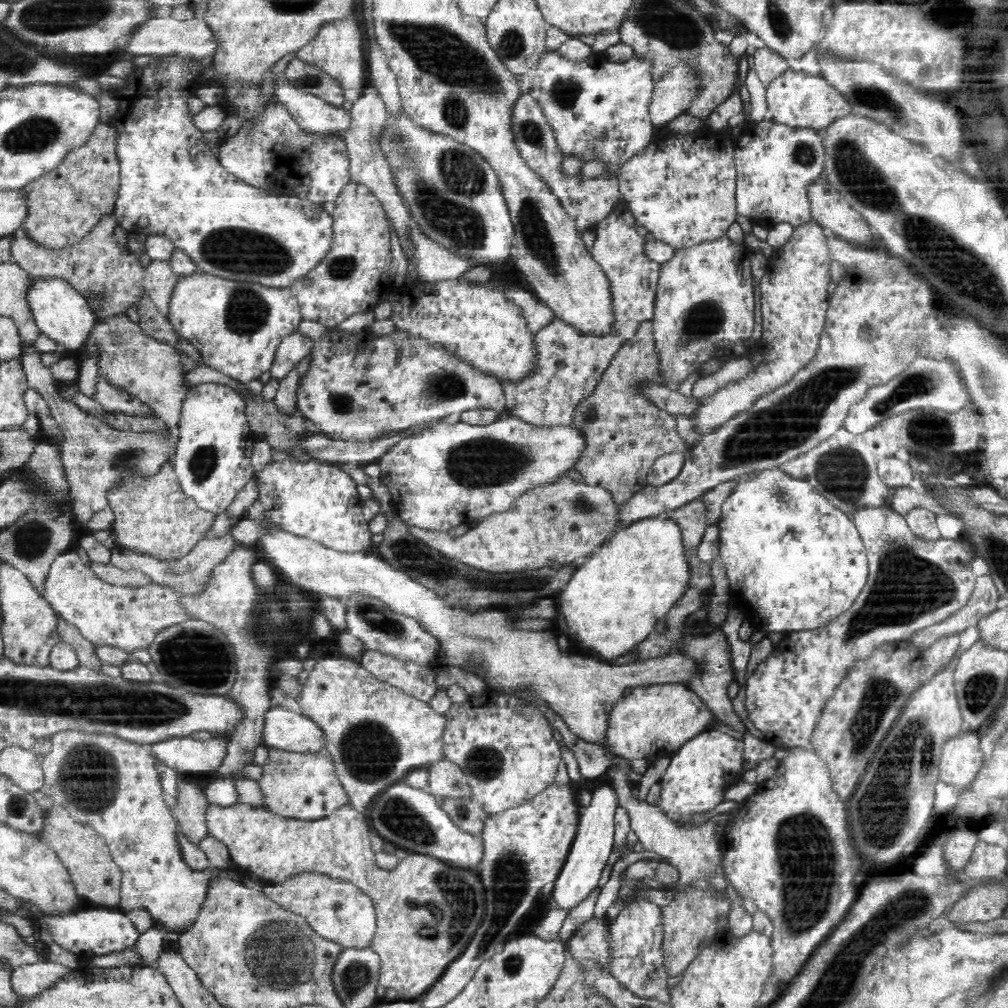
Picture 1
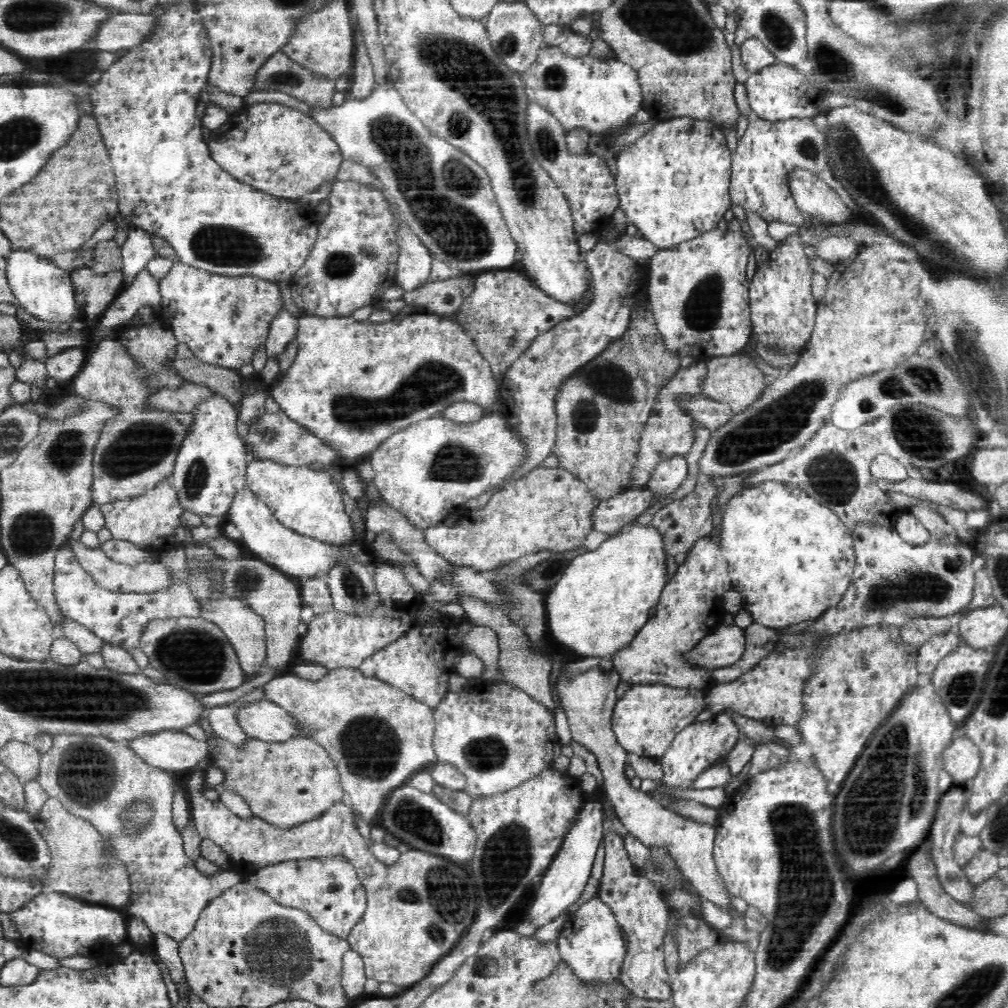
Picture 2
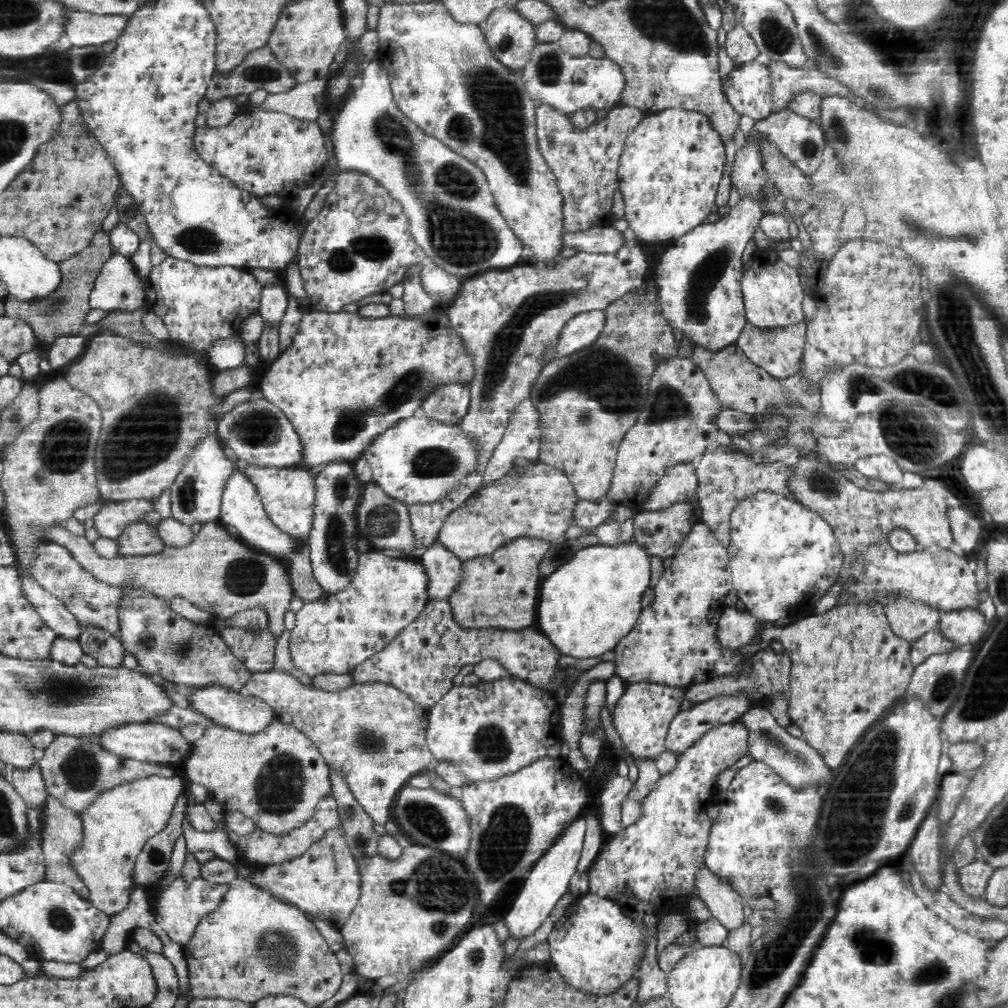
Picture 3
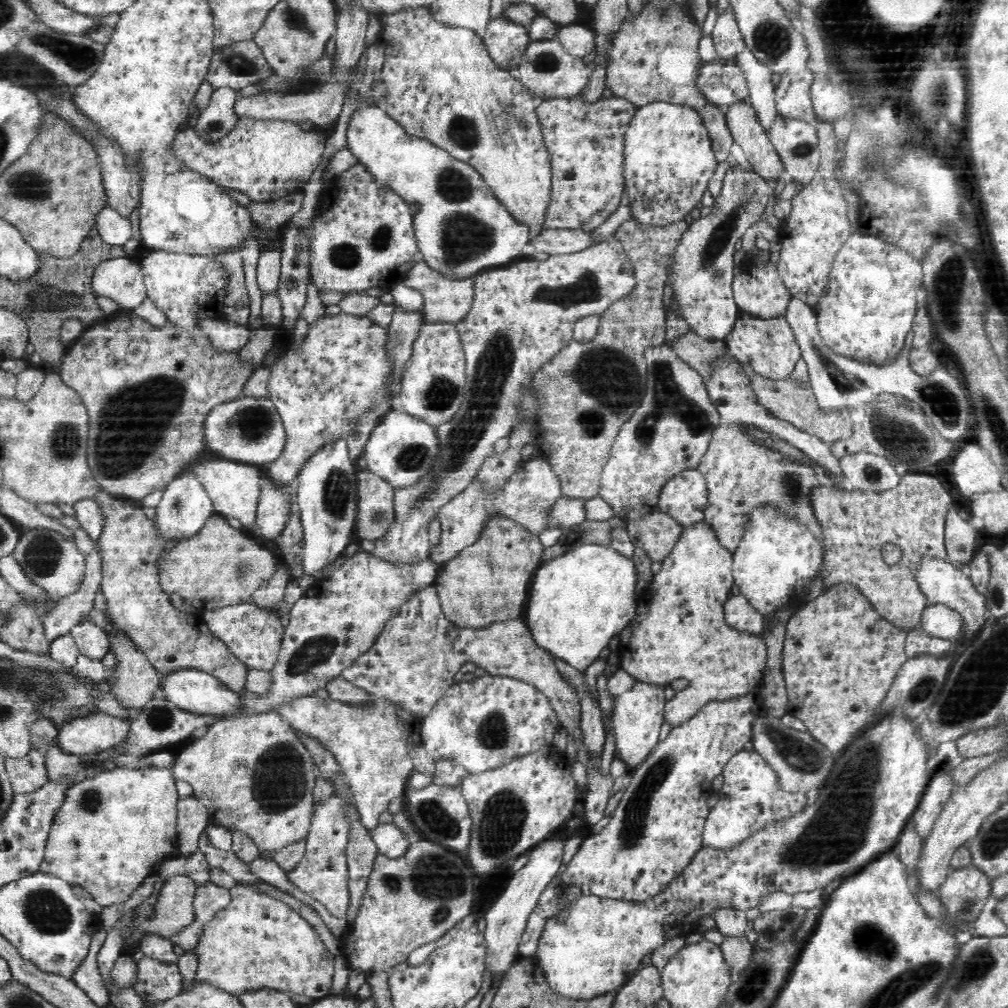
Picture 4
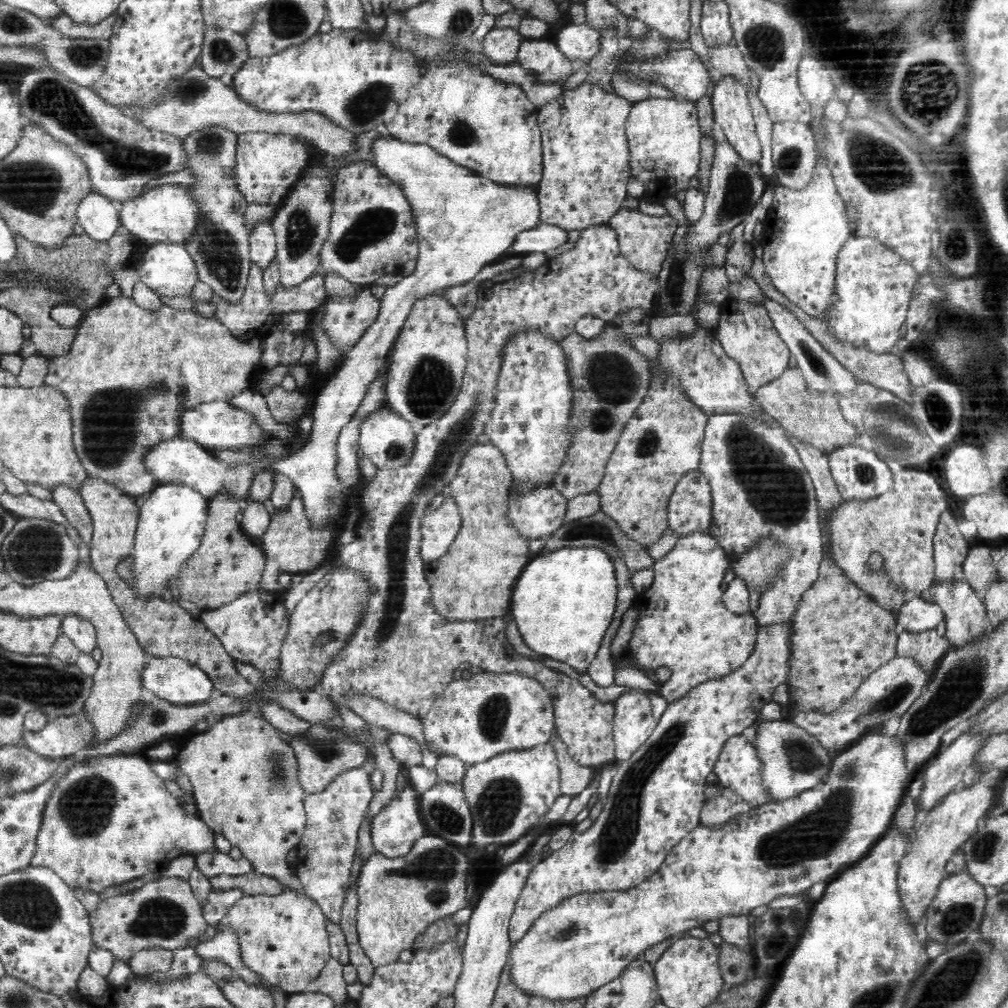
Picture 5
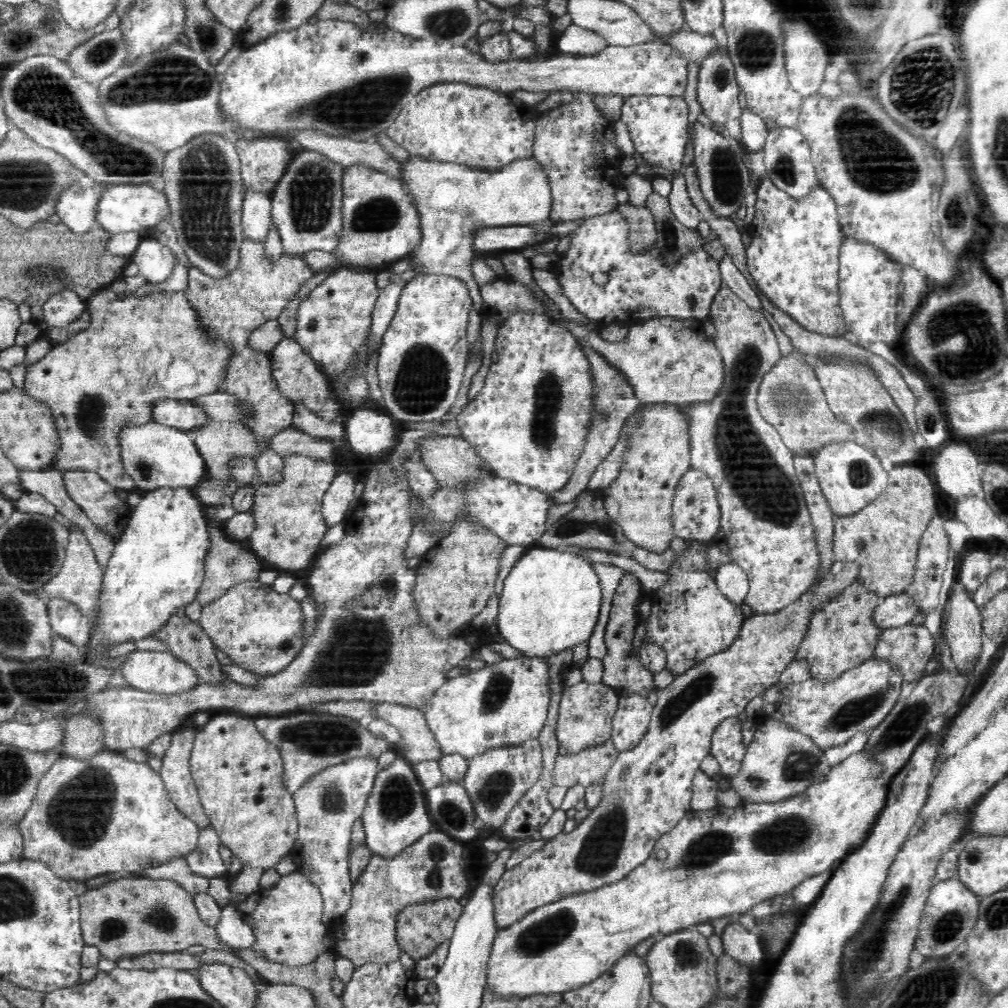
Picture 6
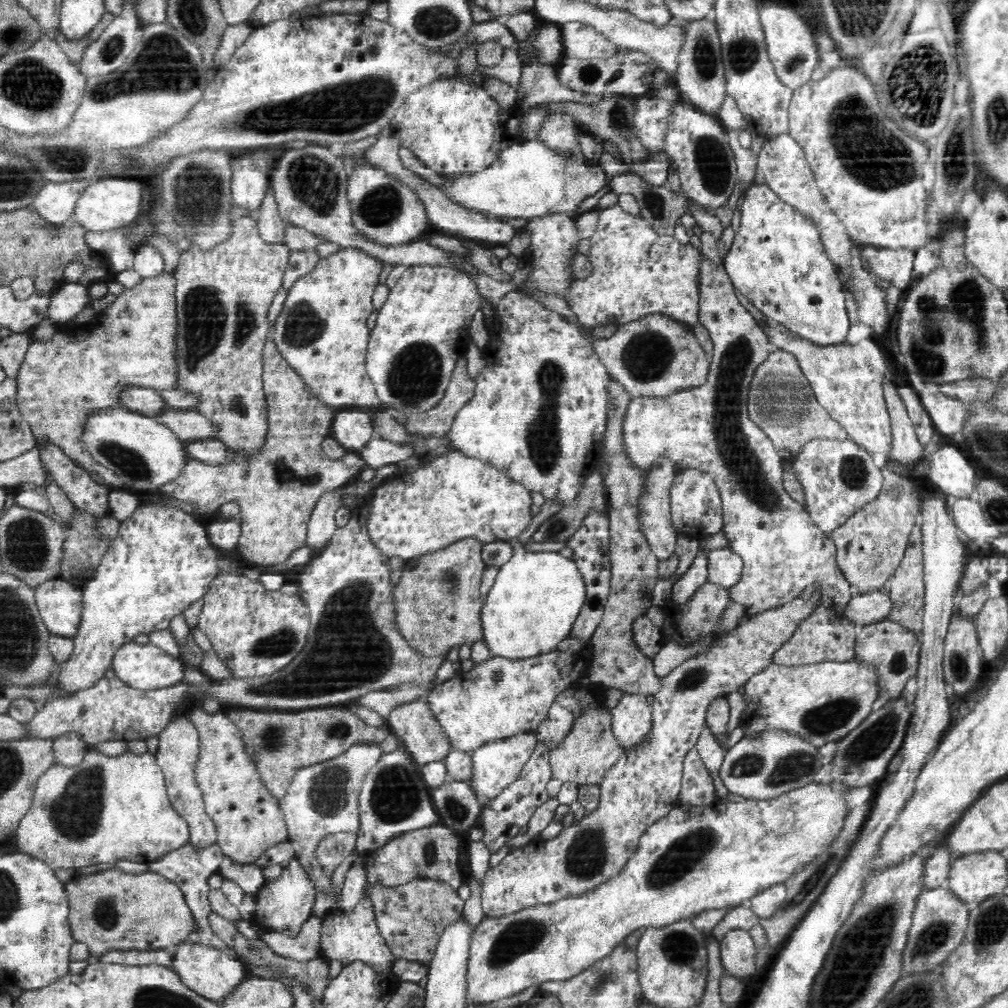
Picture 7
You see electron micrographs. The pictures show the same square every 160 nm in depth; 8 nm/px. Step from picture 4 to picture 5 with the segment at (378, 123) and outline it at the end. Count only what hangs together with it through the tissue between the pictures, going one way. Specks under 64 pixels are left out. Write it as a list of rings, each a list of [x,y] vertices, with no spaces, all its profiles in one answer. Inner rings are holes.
[[[396,137],[376,140],[374,154],[376,154],[376,167],[402,189],[412,209],[419,242],[416,268],[410,275],[403,277],[394,286],[386,289],[381,298],[381,309],[376,322],[365,330],[360,340],[350,350],[349,356],[346,357],[346,364],[317,394],[314,405],[311,406],[313,429],[306,445],[297,453],[287,455],[278,462],[267,464],[263,469],[256,470],[257,473],[261,471],[282,473],[290,478],[294,483],[294,488],[298,489],[298,493],[302,495],[302,504],[306,507],[306,516],[310,517],[310,526],[311,522],[318,526],[326,524],[326,522],[336,522],[346,512],[346,504],[348,504],[348,498],[352,496],[352,488],[345,486],[345,483],[341,482],[340,475],[337,474],[337,440],[342,427],[352,420],[354,413],[360,408],[360,404],[368,392],[368,386],[374,382],[374,378],[385,366],[391,348],[405,320],[409,317],[413,304],[430,296],[438,289],[444,290],[450,286],[470,282],[481,271],[480,268],[490,264],[500,254],[509,250],[509,246],[516,241],[518,234],[525,233],[526,230],[540,224],[538,193],[534,189],[510,188],[510,185],[498,184],[464,166],[455,164],[434,150],[432,146],[404,142]]]

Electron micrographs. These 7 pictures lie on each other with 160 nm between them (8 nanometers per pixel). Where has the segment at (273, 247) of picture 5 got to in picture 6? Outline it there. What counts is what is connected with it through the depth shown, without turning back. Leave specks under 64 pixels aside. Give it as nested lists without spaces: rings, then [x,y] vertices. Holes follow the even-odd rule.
[[[247,189],[242,201],[242,227],[246,238],[265,242],[270,232],[271,195]]]

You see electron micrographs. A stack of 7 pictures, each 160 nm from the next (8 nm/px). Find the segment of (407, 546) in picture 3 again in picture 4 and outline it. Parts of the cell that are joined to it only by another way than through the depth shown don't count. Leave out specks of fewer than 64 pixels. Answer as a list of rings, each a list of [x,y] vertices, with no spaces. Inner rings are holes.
[[[368,468],[358,471],[358,518],[356,536],[360,536],[365,546],[373,545],[384,538],[396,522],[395,490],[394,487],[370,472]]]

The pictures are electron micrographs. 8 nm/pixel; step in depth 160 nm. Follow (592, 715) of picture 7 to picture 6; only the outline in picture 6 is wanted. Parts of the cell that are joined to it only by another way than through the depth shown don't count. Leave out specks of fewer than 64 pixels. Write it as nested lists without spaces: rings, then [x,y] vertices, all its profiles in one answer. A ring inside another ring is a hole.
[[[610,738],[605,743],[583,748],[571,755],[559,754],[554,760],[553,783],[566,788],[603,783],[605,774],[616,762],[618,753]]]

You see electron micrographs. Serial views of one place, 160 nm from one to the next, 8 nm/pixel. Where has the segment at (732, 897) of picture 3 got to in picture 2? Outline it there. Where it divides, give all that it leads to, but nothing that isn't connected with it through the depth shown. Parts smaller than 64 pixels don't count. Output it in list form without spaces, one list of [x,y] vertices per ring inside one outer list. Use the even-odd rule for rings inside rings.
[[[603,665],[595,666],[584,670],[583,673],[578,672],[570,676],[566,676],[563,671],[558,674],[554,680],[554,696],[566,714],[572,739],[576,743],[583,744],[596,757],[604,780],[601,785],[602,792],[615,808],[617,818],[622,822],[622,826],[628,829],[628,834],[636,837],[650,850],[661,850],[661,852],[664,850],[672,859],[676,870],[686,881],[700,890],[704,898],[727,908],[730,894],[717,871],[714,858],[717,827],[682,818],[679,814],[666,809],[654,797],[634,788],[631,780],[626,777],[628,752],[616,740],[611,727],[613,711],[619,701],[616,690],[620,681],[621,674],[611,665],[609,668]]]

